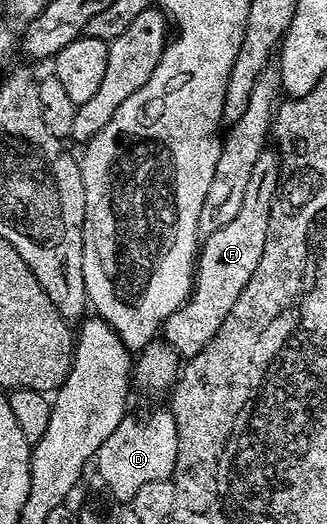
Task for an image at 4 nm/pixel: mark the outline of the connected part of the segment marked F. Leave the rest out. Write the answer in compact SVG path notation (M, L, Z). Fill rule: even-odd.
M266 150L261 154L254 166L254 174L250 174L246 194L242 194L242 207L238 209L236 217L231 222L226 222L226 226L222 226L222 230L214 230L214 234L203 239L196 261L192 295L177 312L170 314L170 318L165 320L162 329L163 339L171 344L181 357L197 356L214 338L214 334L218 334L222 322L226 322L230 310L234 310L234 302L238 302L238 294L242 294L242 290L246 290L246 282L250 282L254 270L258 270L258 262L262 258L265 246L268 245L268 227L274 219L272 203L275 200L277 203L278 200L278 185L282 180L281 172L282 164L277 153L275 156L272 150Z

